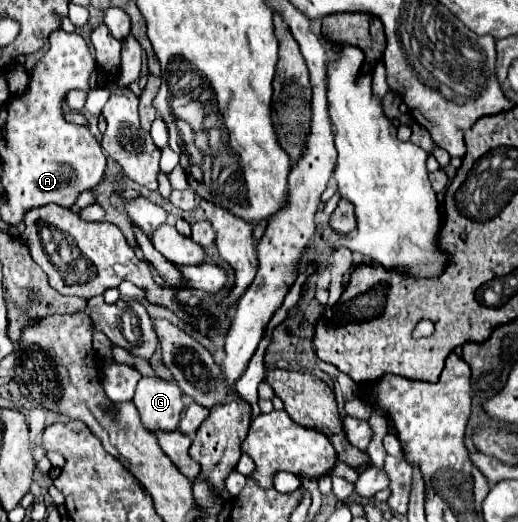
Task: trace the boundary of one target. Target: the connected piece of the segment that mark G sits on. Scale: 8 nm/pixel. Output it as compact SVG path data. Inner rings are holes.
M142 378L132 400L140 412L142 424L150 432L172 432L184 410L178 384L162 378Z

